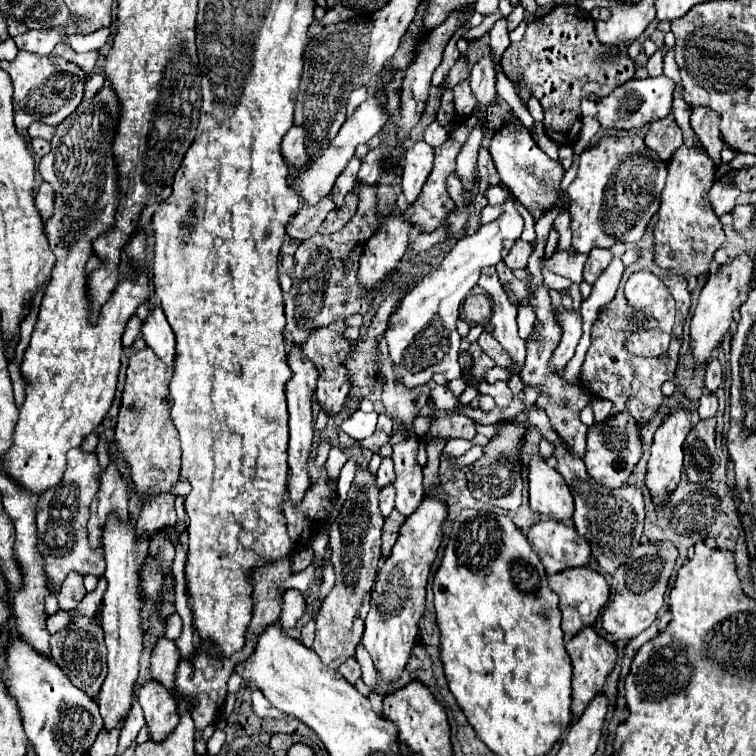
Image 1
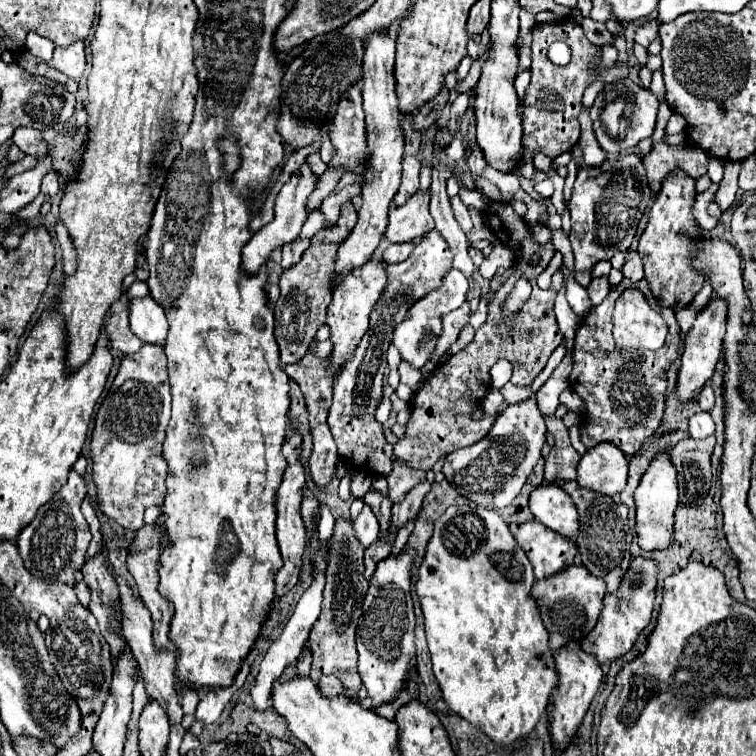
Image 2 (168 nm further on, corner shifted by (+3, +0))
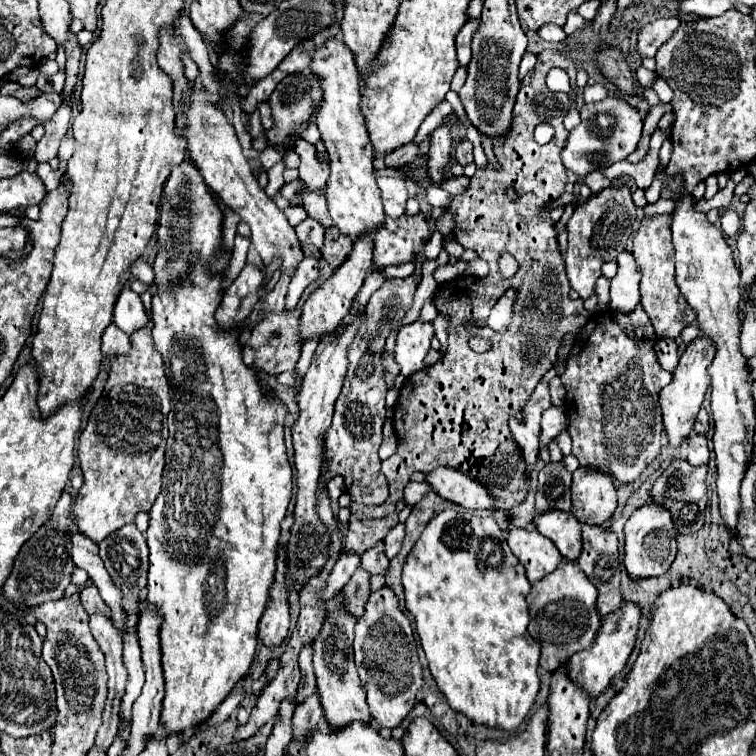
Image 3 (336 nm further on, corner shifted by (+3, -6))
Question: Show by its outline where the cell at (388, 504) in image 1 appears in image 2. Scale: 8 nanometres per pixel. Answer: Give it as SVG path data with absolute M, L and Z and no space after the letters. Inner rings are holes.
M365 505L363 511L361 511L361 515L353 521L353 531L355 531L357 541L363 547L369 547L377 539L377 533L379 533L379 529L377 529L377 517L371 511L369 505Z

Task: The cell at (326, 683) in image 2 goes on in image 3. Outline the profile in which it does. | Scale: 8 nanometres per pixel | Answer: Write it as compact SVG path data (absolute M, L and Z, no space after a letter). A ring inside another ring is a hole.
M313 693L309 699L305 699L305 703L299 703L295 709L295 717L293 717L293 737L295 739L303 739L303 735L319 723L319 719L323 717L323 707L319 701L319 695Z

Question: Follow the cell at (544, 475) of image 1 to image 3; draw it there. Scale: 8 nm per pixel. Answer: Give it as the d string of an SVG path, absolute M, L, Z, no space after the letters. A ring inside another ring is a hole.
M543 511L535 519L537 531L549 537L563 557L577 559L581 553L581 523L567 511Z

